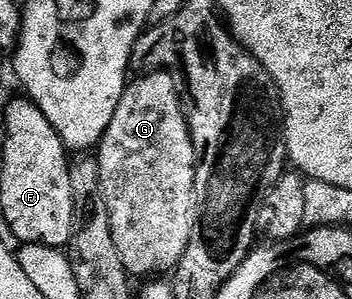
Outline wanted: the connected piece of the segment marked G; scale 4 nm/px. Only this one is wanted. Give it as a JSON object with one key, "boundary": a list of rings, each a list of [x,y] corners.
{"boundary":[[[168,70],[151,71],[137,77],[137,80],[134,78],[126,86],[119,109],[115,109],[115,117],[111,117],[111,125],[107,125],[107,133],[95,151],[107,217],[111,217],[111,237],[115,237],[119,261],[123,261],[126,271],[133,277],[165,277],[176,272],[191,241],[195,222],[193,190],[199,149],[193,144],[187,111],[181,108],[177,83],[169,75],[172,74]]]}

